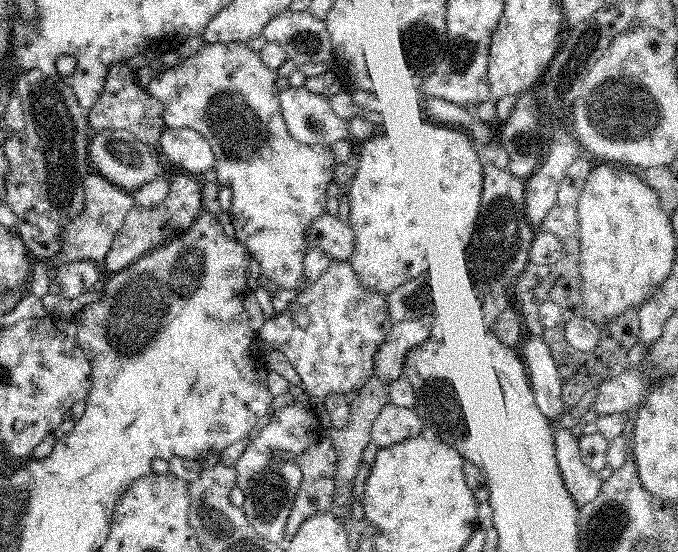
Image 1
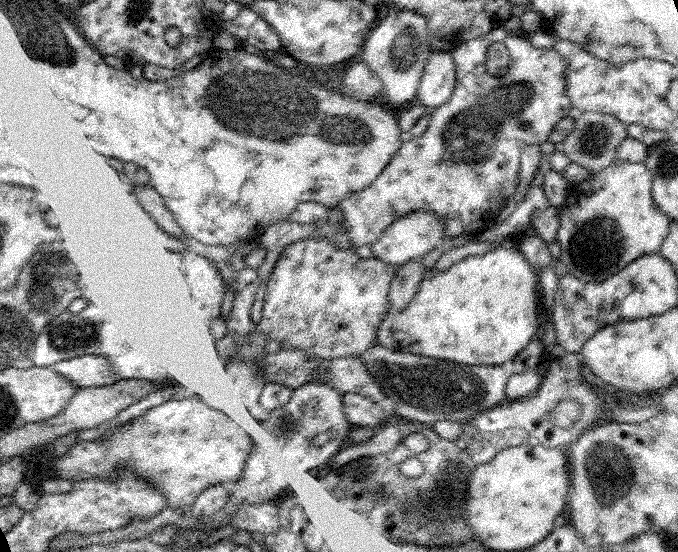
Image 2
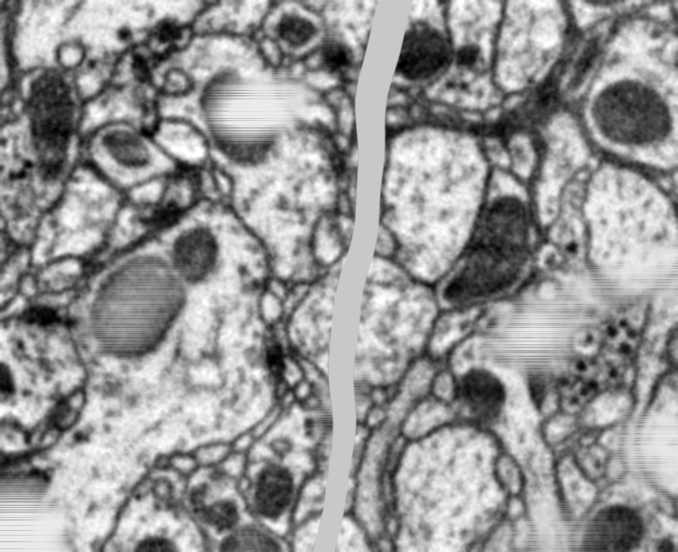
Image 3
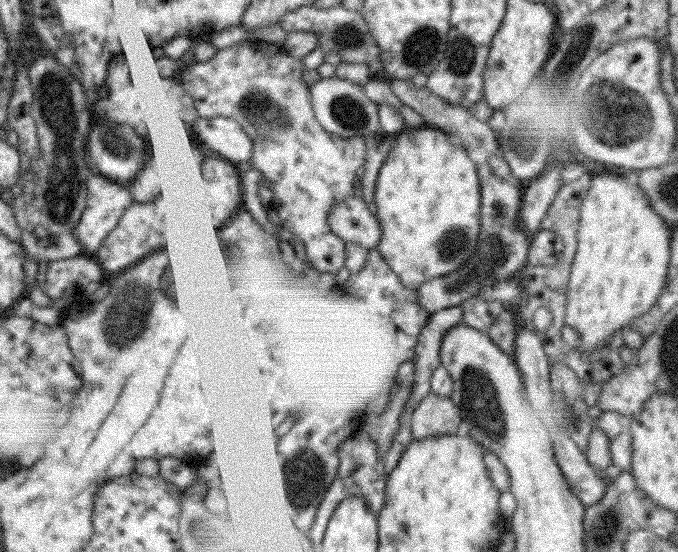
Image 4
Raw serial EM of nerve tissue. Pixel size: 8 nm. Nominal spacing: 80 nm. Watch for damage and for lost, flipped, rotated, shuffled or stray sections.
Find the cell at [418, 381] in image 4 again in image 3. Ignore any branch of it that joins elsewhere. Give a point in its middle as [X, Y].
[453, 326]

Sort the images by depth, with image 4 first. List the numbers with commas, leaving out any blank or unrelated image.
4, 1, 3, 2

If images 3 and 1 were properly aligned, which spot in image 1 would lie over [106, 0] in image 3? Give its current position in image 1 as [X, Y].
[104, 9]

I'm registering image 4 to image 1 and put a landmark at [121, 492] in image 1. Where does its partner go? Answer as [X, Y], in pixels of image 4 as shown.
[109, 494]

